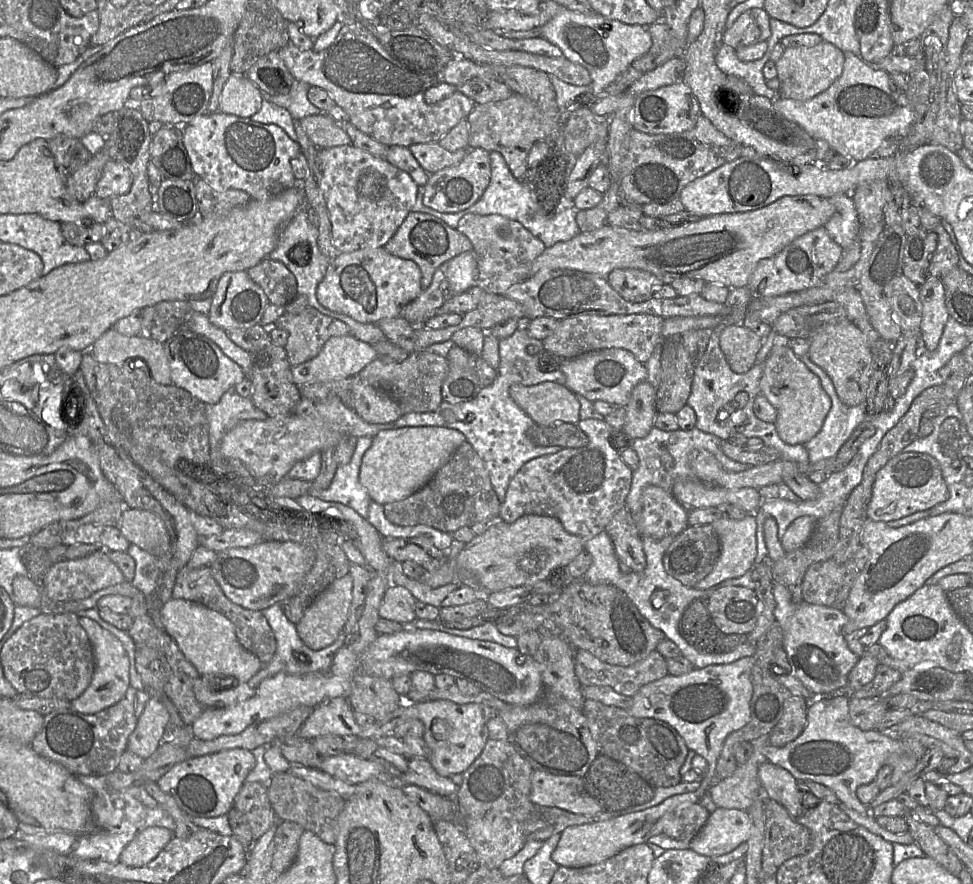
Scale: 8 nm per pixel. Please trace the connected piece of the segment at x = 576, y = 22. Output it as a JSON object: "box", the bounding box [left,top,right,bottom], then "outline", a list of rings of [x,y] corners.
{"box":[533,8,652,98],"outline":[[[561,8],[546,24],[533,29],[539,29],[540,37],[558,46],[565,58],[589,72],[590,87],[596,98],[603,96],[616,77],[634,60],[648,53],[652,46],[652,38],[646,27],[610,20],[596,12],[583,14]]]}

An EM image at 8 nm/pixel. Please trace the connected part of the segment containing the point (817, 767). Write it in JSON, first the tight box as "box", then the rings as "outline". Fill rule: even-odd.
{"box":[762,695,919,815],"outline":[[[836,695],[816,697],[810,701],[807,709],[807,725],[794,741],[782,747],[768,744],[762,752],[765,759],[789,771],[798,781],[814,781],[830,788],[846,807],[861,815],[869,815],[870,808],[861,803],[857,797],[857,788],[874,782],[878,771],[886,764],[893,768],[891,785],[897,784],[905,773],[912,770],[919,759],[902,753],[902,745],[898,737],[889,732],[879,730],[864,731],[853,726],[848,717],[849,696]]]}

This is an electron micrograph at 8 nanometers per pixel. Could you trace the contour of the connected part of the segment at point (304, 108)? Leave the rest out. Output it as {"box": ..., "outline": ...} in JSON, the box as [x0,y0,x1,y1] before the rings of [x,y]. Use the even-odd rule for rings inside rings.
{"box":[261,79,322,120],"outline":[[[294,79],[290,91],[284,95],[270,95],[261,91],[262,99],[267,100],[279,107],[285,108],[291,116],[300,120],[306,116],[321,114],[322,110],[314,106],[308,99],[307,94],[311,85]]]}

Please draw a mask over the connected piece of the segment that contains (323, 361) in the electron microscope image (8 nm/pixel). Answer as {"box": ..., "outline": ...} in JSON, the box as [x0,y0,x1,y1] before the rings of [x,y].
{"box":[291,335,377,389],"outline":[[[354,335],[333,336],[315,358],[291,367],[293,381],[300,389],[307,384],[351,377],[377,357],[372,345]]]}

